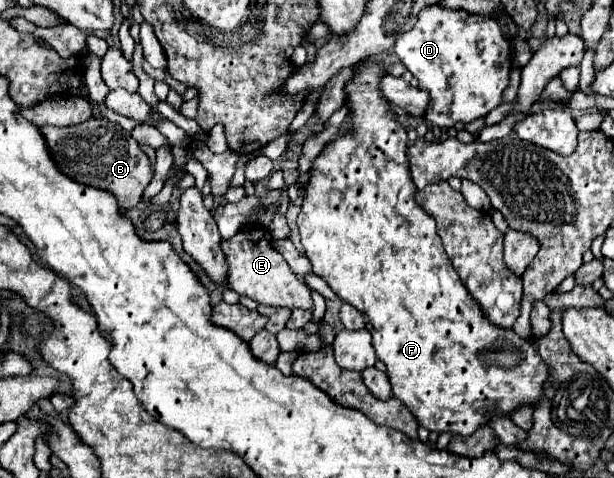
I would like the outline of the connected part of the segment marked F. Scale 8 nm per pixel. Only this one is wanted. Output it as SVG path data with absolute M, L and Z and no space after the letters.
M359 63L359 65L355 65L353 79L345 85L345 91L347 91L345 105L349 107L349 131L345 135L341 135L339 139L335 139L333 143L327 143L325 149L315 157L313 167L309 171L309 183L307 183L305 193L303 193L303 205L301 205L301 213L297 217L297 227L301 231L301 243L305 247L305 257L313 265L313 273L323 277L329 283L329 287L343 301L357 307L365 315L365 321L371 325L369 333L373 335L373 347L377 351L377 357L387 365L387 377L389 377L393 395L397 399L401 399L405 403L405 407L409 407L409 411L415 415L415 419L419 421L421 427L425 427L429 431L437 431L437 433L449 431L455 435L457 433L459 435L471 435L481 425L485 425L497 411L509 415L521 403L533 405L541 395L543 381L547 379L547 365L541 361L533 343L529 343L527 339L521 339L511 329L509 331L499 329L485 319L485 315L481 313L481 307L469 295L469 291L461 283L457 271L453 269L449 257L445 255L445 249L443 249L441 239L439 239L437 229L435 229L435 221L415 203L417 187L415 187L411 173L409 173L407 131L399 123L399 115L391 109L391 103L383 99L383 93L379 89L379 83L381 83L385 73L387 71L385 71L383 63Z

